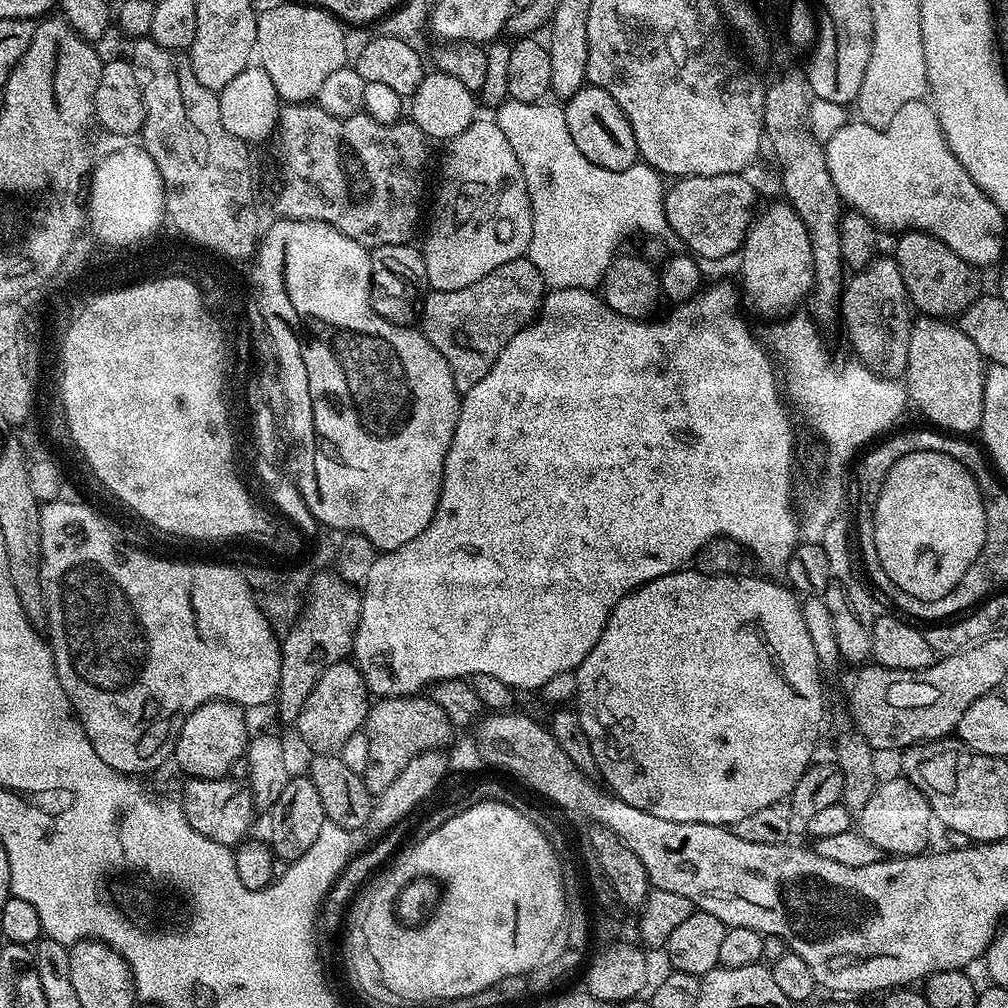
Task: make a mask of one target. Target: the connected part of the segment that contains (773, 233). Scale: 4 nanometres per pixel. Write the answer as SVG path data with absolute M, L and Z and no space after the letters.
M772 204L755 217L739 253L739 275L744 275L743 295L764 316L787 317L800 299L809 295L812 286L812 251L806 226L791 204Z

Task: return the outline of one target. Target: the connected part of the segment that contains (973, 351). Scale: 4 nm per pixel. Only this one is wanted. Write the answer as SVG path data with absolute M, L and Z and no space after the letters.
M924 316L913 323L908 365L904 367L902 380L907 387L909 401L914 405L914 408L916 404L917 410L929 420L925 420L929 425L948 434L975 433L982 422L985 371L985 358L980 355L974 342L955 323L935 316Z

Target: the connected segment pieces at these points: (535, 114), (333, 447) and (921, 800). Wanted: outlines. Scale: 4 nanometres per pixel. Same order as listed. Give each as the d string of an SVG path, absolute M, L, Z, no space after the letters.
M509 98L494 112L496 124L510 141L510 147L518 157L518 166L522 166L522 174L526 178L526 190L530 194L532 207L532 237L526 256L538 270L545 285L552 290L595 289L610 261L617 255L616 246L635 228L641 228L652 236L666 236L672 250L679 249L680 240L672 235L664 210L666 184L663 184L665 181L661 173L643 162L637 162L621 172L611 172L590 162L582 150L574 146L574 138L570 138L563 107L556 102L548 103L527 104Z
M277 219L277 224L268 228L268 233L261 235L254 253L256 269L254 275L258 286L262 288L260 311L264 315L264 328L267 339L276 347L276 360L280 363L280 384L284 387L282 396L288 400L292 408L296 408L296 416L304 420L312 420L312 428L320 432L320 440L304 440L304 456L300 456L300 471L294 476L304 476L304 488L300 491L306 507L316 520L317 525L337 528L340 534L364 536L372 547L381 553L392 552L398 546L410 542L410 538L418 538L426 526L434 518L434 510L438 506L440 487L444 481L444 463L450 450L450 442L454 438L454 430L458 426L460 401L462 394L456 388L450 366L438 350L424 337L423 332L412 326L393 324L384 319L376 310L374 296L365 290L370 280L370 252L358 242L346 238L334 226L323 224L320 220Z
M903 778L881 779L874 794L870 794L870 802L866 802L866 806L862 806L858 813L858 820L858 831L866 838L866 842L878 846L881 853L896 858L921 855L928 848L926 846L932 836L932 824L934 825L932 807L926 802L922 790Z

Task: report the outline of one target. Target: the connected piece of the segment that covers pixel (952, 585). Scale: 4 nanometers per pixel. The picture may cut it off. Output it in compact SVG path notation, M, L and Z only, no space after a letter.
M918 450L914 454L906 454L897 460L896 465L886 474L882 490L876 499L876 517L874 518L874 530L870 534L870 540L876 547L876 560L880 563L882 571L888 575L888 580L896 588L901 588L908 596L913 596L916 600L940 600L943 596L948 596L964 580L967 572L973 571L978 554L982 550L985 538L988 537L988 523L984 520L984 500L980 496L980 491L976 485L976 479L953 456L947 452L934 452L931 450Z

